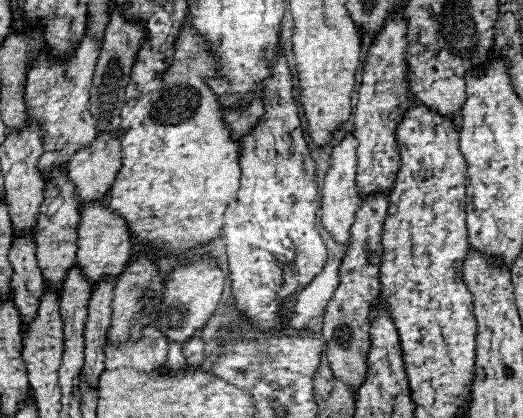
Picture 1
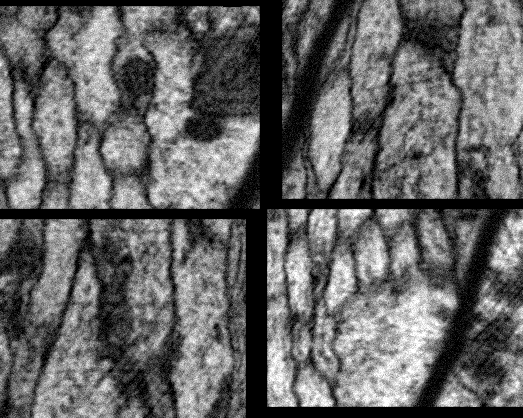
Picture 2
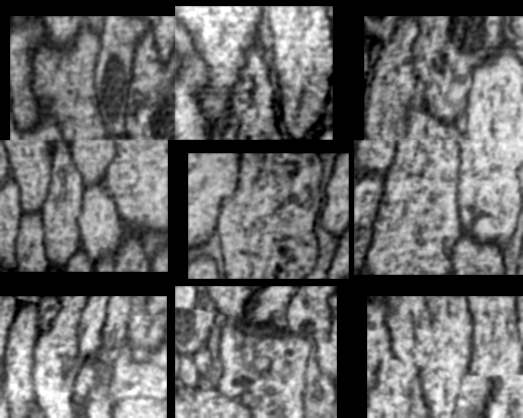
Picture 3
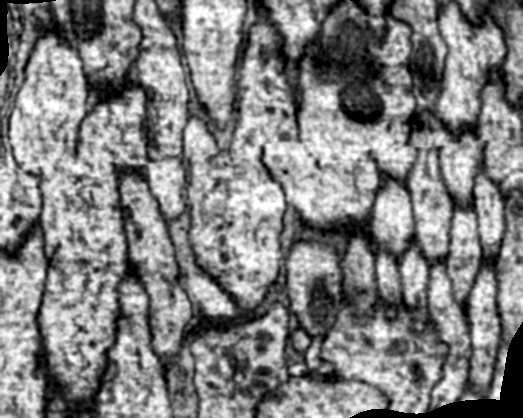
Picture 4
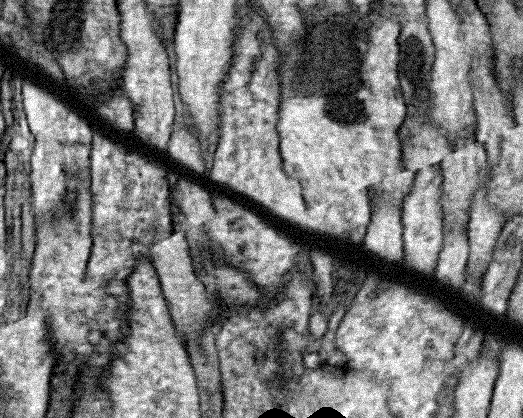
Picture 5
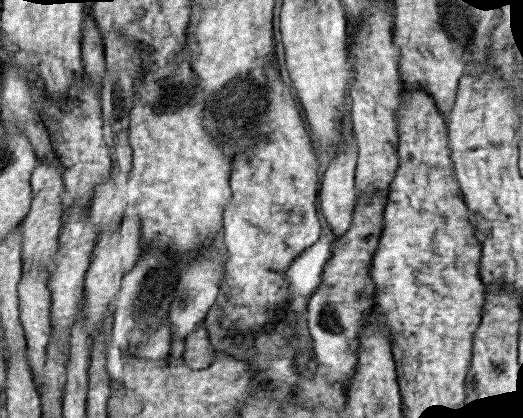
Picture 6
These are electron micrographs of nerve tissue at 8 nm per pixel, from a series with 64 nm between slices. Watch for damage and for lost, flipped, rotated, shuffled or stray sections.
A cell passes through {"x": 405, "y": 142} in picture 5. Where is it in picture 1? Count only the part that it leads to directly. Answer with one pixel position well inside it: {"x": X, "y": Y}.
{"x": 93, "y": 168}

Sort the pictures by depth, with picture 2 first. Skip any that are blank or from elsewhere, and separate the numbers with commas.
2, 5, 4, 3, 1, 6

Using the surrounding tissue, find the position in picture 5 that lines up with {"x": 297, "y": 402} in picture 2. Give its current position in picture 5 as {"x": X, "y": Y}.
{"x": 494, "y": 386}

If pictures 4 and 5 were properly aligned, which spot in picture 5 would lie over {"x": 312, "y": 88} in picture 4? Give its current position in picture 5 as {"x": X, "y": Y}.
{"x": 296, "y": 96}

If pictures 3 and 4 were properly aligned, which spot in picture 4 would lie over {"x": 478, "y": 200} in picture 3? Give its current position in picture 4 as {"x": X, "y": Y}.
{"x": 20, "y": 207}

